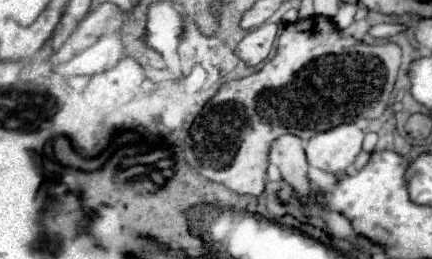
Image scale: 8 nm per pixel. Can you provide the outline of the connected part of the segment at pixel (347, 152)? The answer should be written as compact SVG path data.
M355 123L337 125L335 129L315 133L305 147L309 165L333 175L347 171L361 151L363 135L365 133Z

